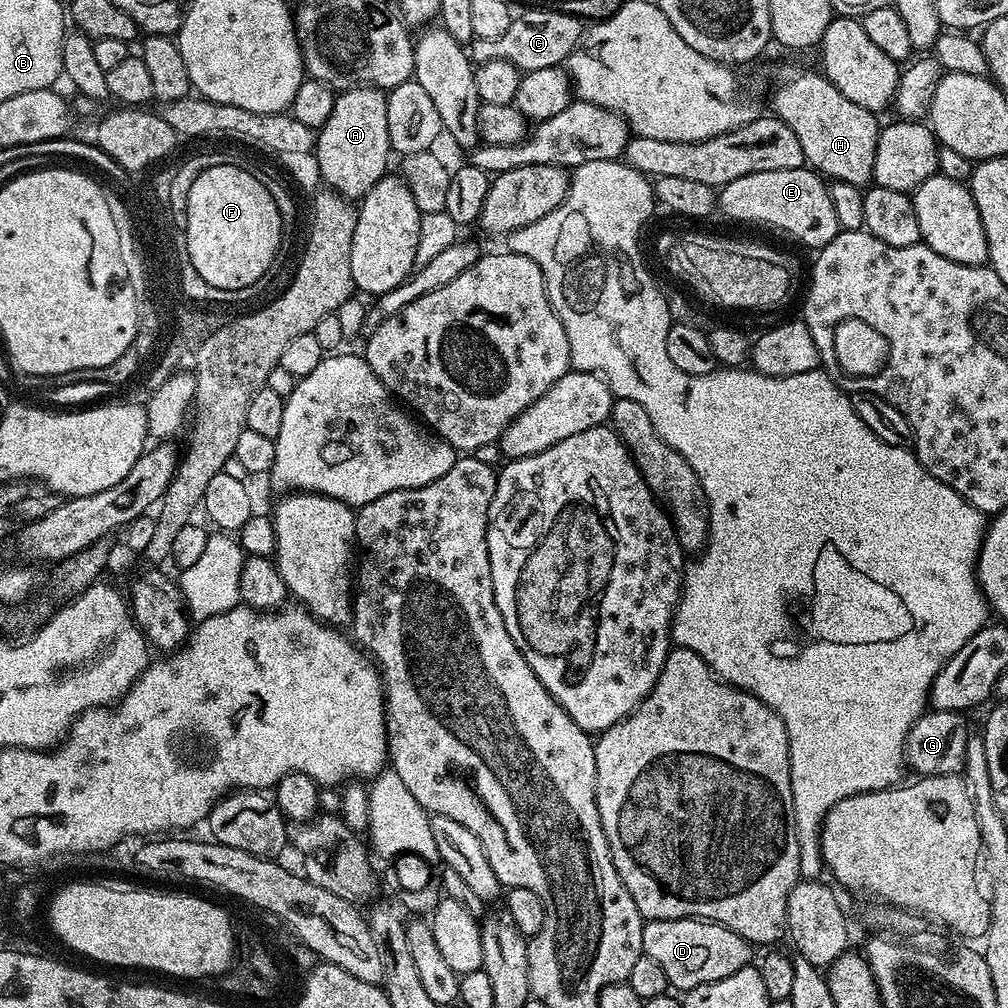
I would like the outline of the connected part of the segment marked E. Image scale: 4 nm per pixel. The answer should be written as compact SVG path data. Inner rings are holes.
M808 166L788 170L762 170L758 174L734 178L723 185L718 192L718 208L732 220L749 220L752 224L785 228L806 247L819 250L825 248L842 230L829 185L824 183L825 177Z

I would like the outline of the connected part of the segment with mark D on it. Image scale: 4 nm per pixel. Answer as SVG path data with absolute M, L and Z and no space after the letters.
M699 918L652 922L644 929L646 955L654 958L673 989L687 990L712 984L749 967L753 945L722 924Z

